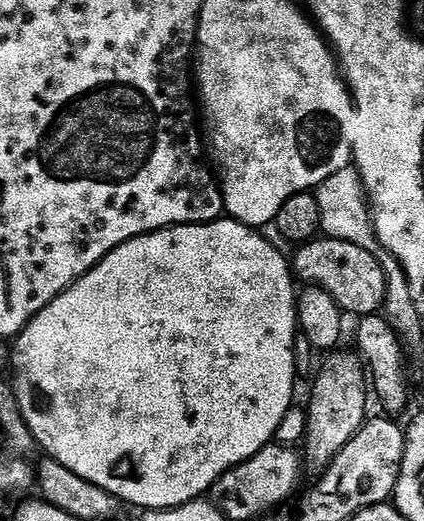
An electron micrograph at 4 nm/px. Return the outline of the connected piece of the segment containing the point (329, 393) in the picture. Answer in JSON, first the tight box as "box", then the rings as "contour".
{"box":[304,351,368,467],"contour":[[[334,351],[322,365],[314,386],[310,389],[310,406],[305,406],[307,429],[304,438],[307,462],[315,461],[319,467],[325,467],[334,456],[350,442],[368,420],[366,413],[366,393],[368,397],[368,369],[363,358],[357,352],[342,353]]]}

